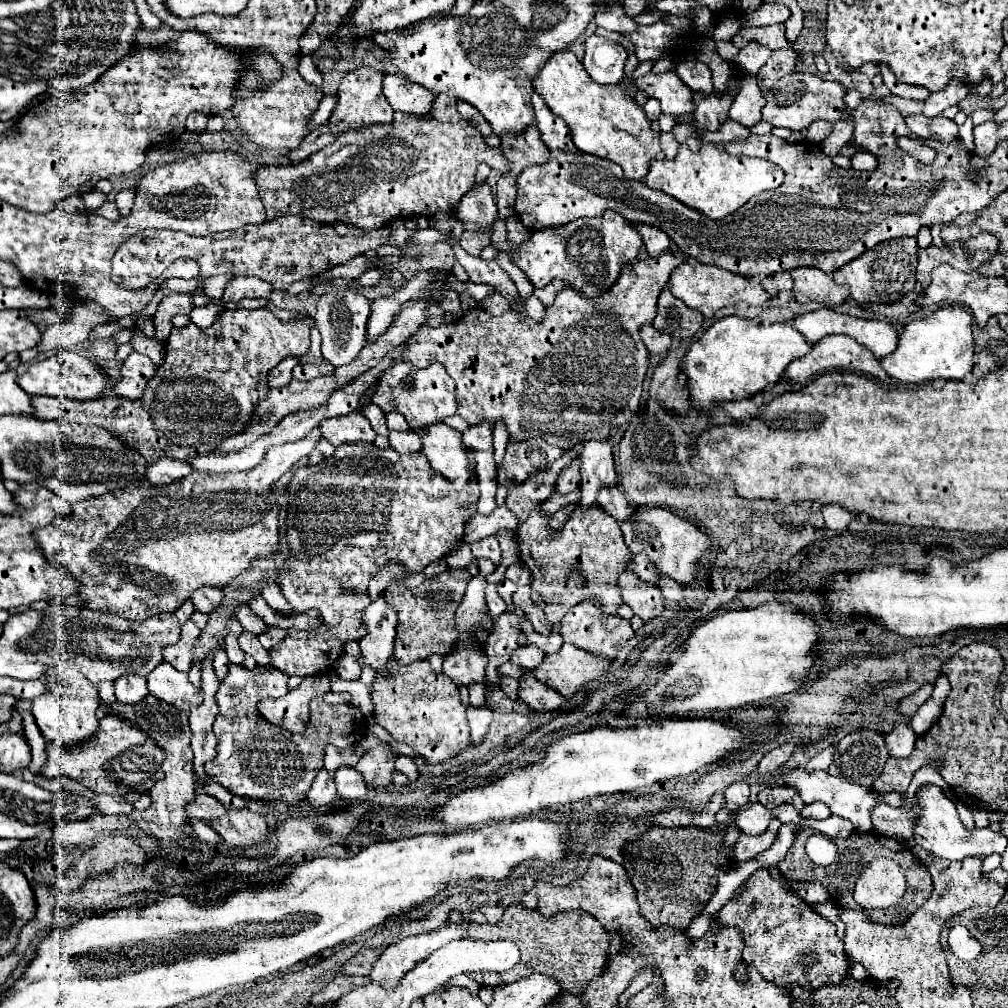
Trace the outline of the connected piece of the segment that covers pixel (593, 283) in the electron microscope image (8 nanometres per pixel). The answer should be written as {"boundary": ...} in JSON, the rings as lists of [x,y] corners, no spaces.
{"boundary":[[[605,212],[601,218],[581,218],[557,228],[535,230],[511,258],[523,270],[535,288],[543,288],[555,278],[573,286],[585,298],[597,298],[617,282],[621,268],[633,262],[641,250],[641,234],[617,212]]]}

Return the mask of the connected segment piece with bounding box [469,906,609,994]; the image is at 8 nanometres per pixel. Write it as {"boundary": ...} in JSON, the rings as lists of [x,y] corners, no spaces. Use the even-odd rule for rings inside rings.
{"boundary":[[[509,906],[505,910],[505,916],[501,920],[501,924],[491,926],[491,924],[471,924],[469,926],[469,938],[471,940],[511,940],[513,948],[515,948],[515,966],[509,969],[509,972],[501,972],[501,974],[489,974],[489,972],[475,972],[469,974],[473,980],[477,980],[481,986],[501,986],[501,984],[509,984],[521,980],[534,973],[540,973],[540,966],[543,966],[541,972],[549,972],[553,974],[553,978],[557,978],[557,982],[561,982],[561,992],[569,992],[569,994],[579,994],[581,988],[587,984],[585,980],[591,976],[597,976],[607,960],[607,944],[609,944],[609,936],[607,932],[601,928],[601,924],[587,912],[583,910],[573,910],[562,912],[557,916],[545,918],[541,916],[537,909],[521,908],[521,906]],[[585,944],[585,964],[581,962],[581,948]],[[553,945],[553,957],[548,949]]]}

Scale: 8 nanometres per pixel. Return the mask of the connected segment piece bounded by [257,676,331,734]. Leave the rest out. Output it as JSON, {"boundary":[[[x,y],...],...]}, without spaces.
{"boundary":[[[309,676],[303,678],[299,688],[287,696],[277,700],[261,700],[257,704],[257,714],[261,712],[261,718],[273,726],[281,726],[291,734],[301,734],[309,722],[309,702],[313,698],[321,698],[329,690],[327,676]]]}

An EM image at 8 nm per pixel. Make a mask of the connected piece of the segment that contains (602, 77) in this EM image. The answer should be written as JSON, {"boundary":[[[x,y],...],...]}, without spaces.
{"boundary":[[[599,36],[585,40],[585,56],[581,62],[597,84],[619,84],[623,80],[625,60],[627,52],[621,44]]]}

